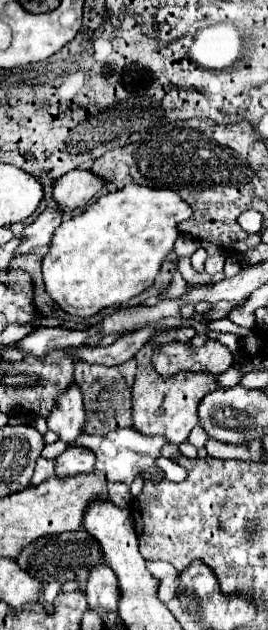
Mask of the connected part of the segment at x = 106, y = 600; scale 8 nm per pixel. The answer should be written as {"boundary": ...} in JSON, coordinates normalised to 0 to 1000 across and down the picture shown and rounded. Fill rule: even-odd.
{"boundary":[[[351,898],[321,924],[321,949],[336,968],[366,975],[433,971],[448,946],[455,943],[425,905],[410,905],[403,898]]]}

